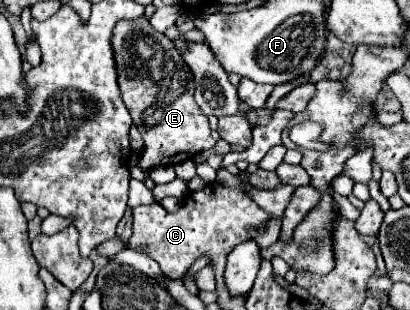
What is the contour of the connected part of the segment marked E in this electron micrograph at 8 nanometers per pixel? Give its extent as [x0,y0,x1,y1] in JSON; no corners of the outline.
[115,18,213,170]

